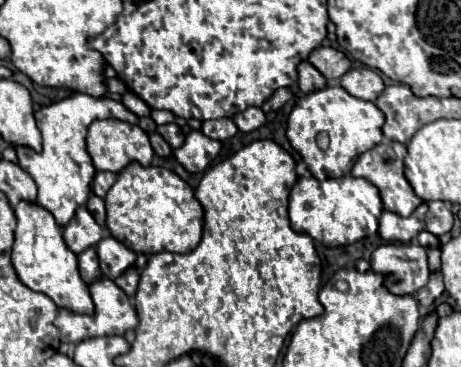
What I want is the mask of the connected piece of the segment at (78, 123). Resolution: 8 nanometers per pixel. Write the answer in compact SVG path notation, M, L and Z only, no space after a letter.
M74 93L66 99L54 101L50 105L44 105L40 111L34 113L38 129L42 133L42 151L34 151L24 145L16 145L18 165L32 175L32 179L38 185L38 205L46 207L60 227L64 227L76 213L80 205L84 205L90 197L90 183L96 175L96 169L92 165L90 155L86 153L86 131L88 125L96 119L120 119L130 125L138 123L138 117L130 113L120 101L106 99L106 97L92 97L86 93Z

